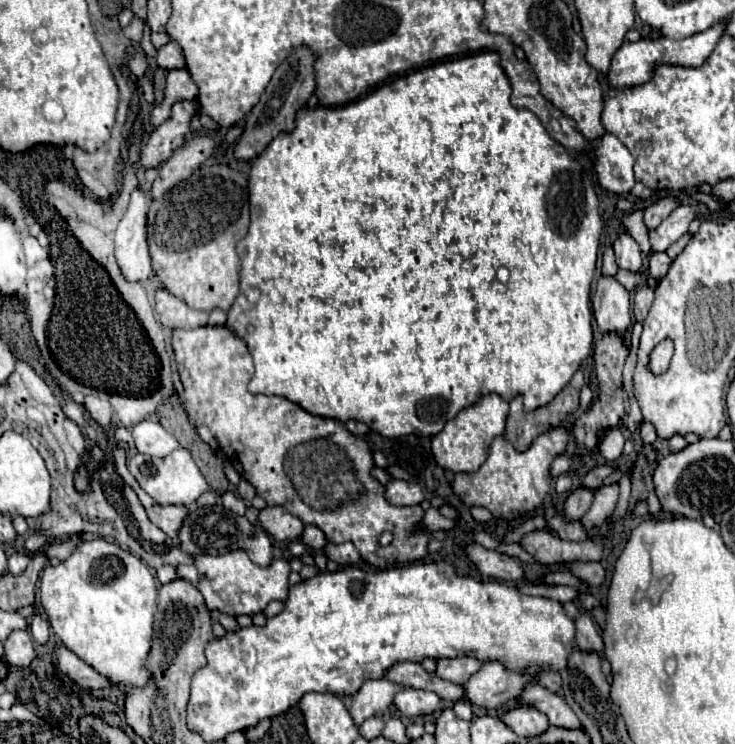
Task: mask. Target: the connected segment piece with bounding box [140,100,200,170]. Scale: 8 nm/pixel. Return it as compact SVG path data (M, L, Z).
M180 100L172 106L170 118L160 128L156 128L150 134L146 146L142 146L142 170L166 162L172 156L172 152L184 144L184 138L190 132L190 122L198 108L200 106L196 106L196 100Z

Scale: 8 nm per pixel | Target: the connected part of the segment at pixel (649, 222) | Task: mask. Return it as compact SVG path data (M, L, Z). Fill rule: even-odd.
M662 198L662 200L654 202L654 204L650 204L650 206L646 208L646 212L644 212L644 222L646 222L646 226L648 226L650 230L654 230L664 218L670 216L670 212L672 212L676 206L680 206L680 200L676 200L676 198Z

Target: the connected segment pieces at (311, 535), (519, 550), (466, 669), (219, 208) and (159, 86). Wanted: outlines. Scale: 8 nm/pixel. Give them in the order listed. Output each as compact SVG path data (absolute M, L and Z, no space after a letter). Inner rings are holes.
M306 524L304 526L304 532L302 532L302 542L314 550L322 550L328 540L324 536L324 532L318 528L318 526L312 526L312 524Z
M506 544L506 546L508 546L508 548L506 548L506 552L508 552L510 556L516 556L516 558L518 558L518 560L522 560L522 562L530 562L530 564L534 562L534 560L532 560L532 556L530 556L530 554L520 546L520 544Z
M462 656L462 658L440 658L436 662L436 676L448 680L448 682L456 682L456 684L464 684L474 672L478 672L482 666L480 660L470 658L470 656Z
M206 164L192 178L176 184L162 200L152 202L148 210L148 246L152 256L152 268L164 288L182 298L190 308L210 312L212 308L230 310L238 296L238 272L240 258L236 254L236 242L244 238L250 224L248 216L248 184L242 172L232 170L226 164Z
M158 68L154 72L154 104L158 104L162 100L162 92L164 92L164 82L166 82L166 70Z

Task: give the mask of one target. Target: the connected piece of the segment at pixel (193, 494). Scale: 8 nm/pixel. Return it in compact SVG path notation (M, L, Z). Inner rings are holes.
M178 448L174 450L172 454L168 454L166 458L152 458L152 456L146 456L146 454L134 454L130 460L128 460L128 470L132 472L132 476L138 480L138 484L162 506L168 506L168 504L180 504L180 506L192 506L198 496L202 492L208 492L212 490L208 486L208 482L204 480L204 476L200 474L196 462L192 460L190 452L184 450L184 448Z

